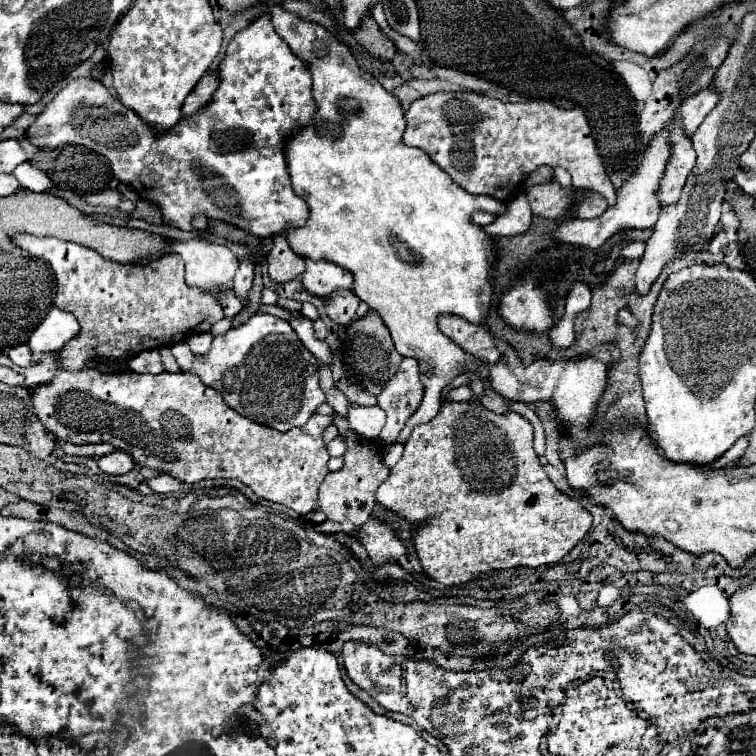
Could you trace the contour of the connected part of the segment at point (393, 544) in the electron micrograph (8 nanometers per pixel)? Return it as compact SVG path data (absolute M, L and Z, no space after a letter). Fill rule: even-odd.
M370 518L366 524L362 524L356 538L366 548L374 566L398 564L400 558L408 556L408 548L394 534L394 528L378 518Z

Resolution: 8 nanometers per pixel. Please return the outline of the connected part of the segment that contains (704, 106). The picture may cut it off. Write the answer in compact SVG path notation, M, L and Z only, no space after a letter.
M704 88L700 94L692 94L684 104L678 108L678 118L686 124L686 134L694 134L694 130L700 126L704 116L720 102L720 94L714 88Z

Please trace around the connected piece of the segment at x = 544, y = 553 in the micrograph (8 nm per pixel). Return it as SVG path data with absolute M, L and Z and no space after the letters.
M446 400L442 404L442 408L434 420L430 420L426 424L418 424L412 428L412 432L404 444L404 454L402 454L400 462L390 470L390 476L378 486L376 500L378 500L378 504L408 518L408 522L416 528L416 534L414 534L416 552L418 552L418 558L420 558L420 562L422 562L422 566L430 578L438 580L444 586L458 586L458 584L466 584L470 580L480 578L480 574L482 574L482 578L486 578L486 576L490 576L492 570L508 570L508 568L518 568L518 566L538 568L538 566L558 564L590 530L592 516L574 498L564 496L562 492L556 490L556 486L552 484L552 480L544 472L544 466L538 462L538 456L532 448L532 436L534 436L532 424L515 411L496 414L484 406L474 406L470 402L452 402L452 400Z

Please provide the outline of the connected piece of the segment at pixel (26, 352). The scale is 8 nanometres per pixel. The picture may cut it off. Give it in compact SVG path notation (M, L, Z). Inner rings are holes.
M26 344L10 348L8 350L8 358L16 364L16 366L30 366L30 348Z

